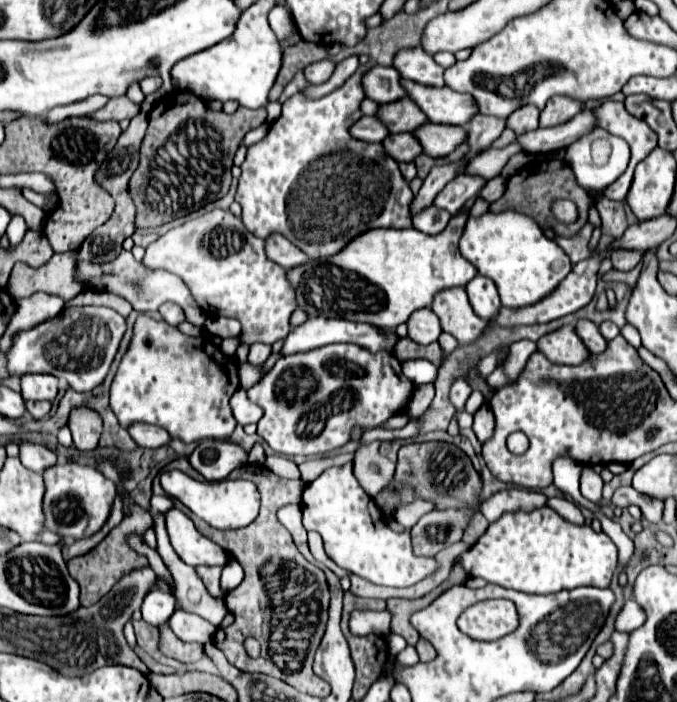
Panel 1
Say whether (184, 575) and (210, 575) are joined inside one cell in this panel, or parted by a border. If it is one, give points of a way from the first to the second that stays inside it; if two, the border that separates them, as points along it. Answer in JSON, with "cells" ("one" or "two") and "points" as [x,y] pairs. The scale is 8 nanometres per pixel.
{"cells":"two","points":[[196,567],[197,572],[199,573],[199,576],[201,577],[203,584],[205,584],[207,590],[210,592],[210,595],[216,599],[224,599]]}

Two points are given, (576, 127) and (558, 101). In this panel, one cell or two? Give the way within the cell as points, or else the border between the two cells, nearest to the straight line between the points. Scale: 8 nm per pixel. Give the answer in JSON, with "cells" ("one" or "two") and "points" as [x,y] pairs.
{"cells":"two","points":[[540,127],[550,128],[559,126],[559,124],[568,122],[585,109]]}

